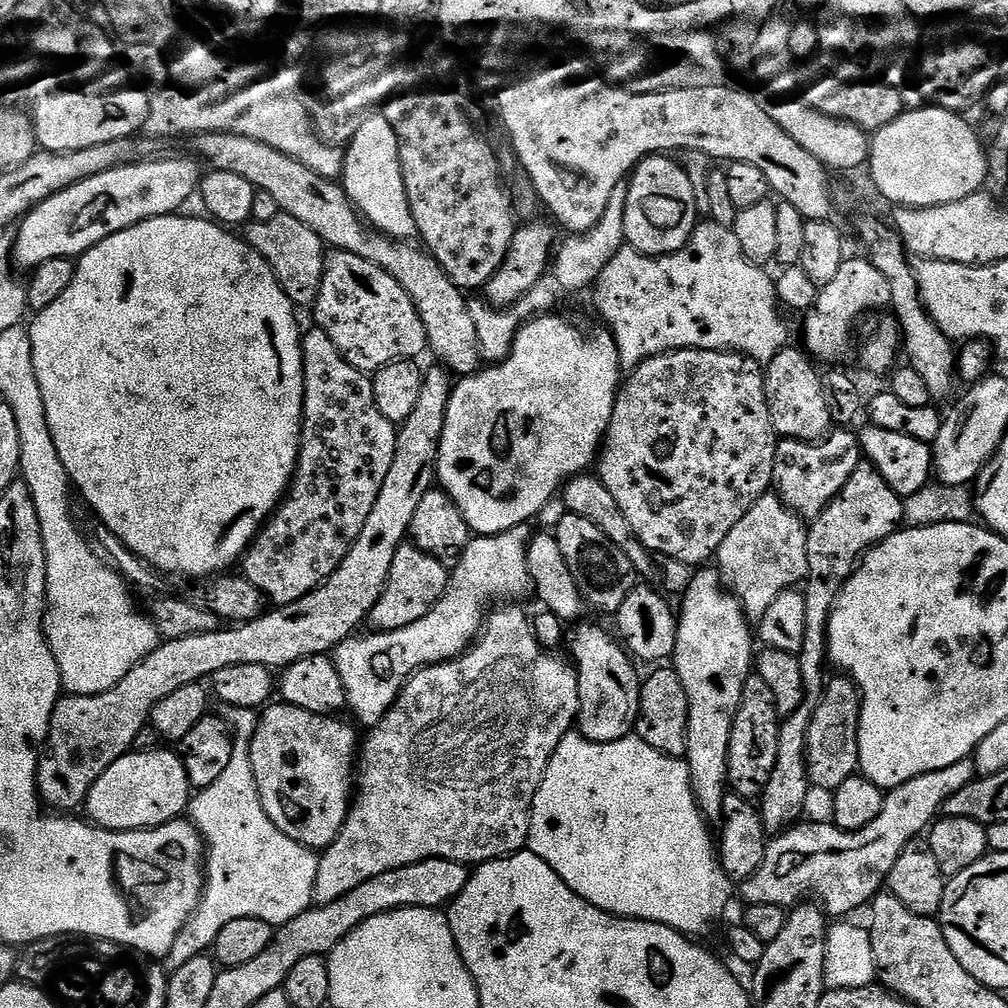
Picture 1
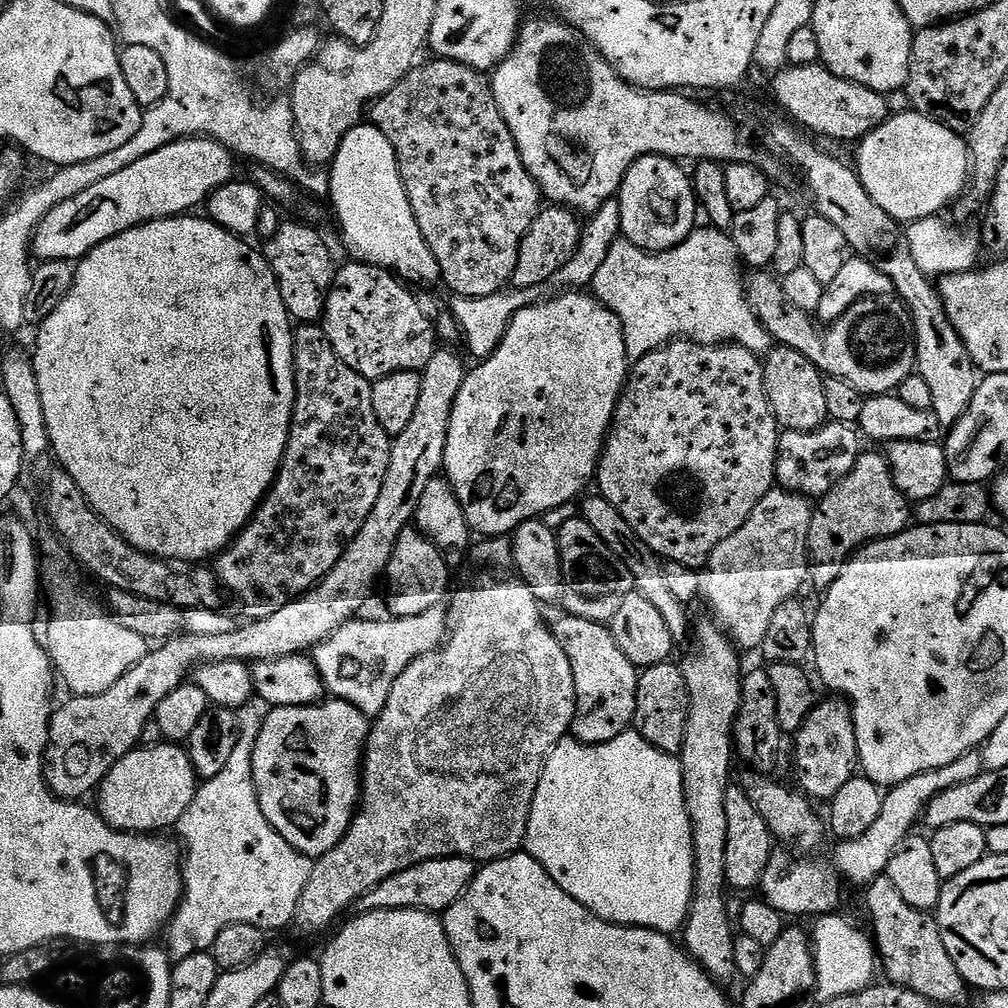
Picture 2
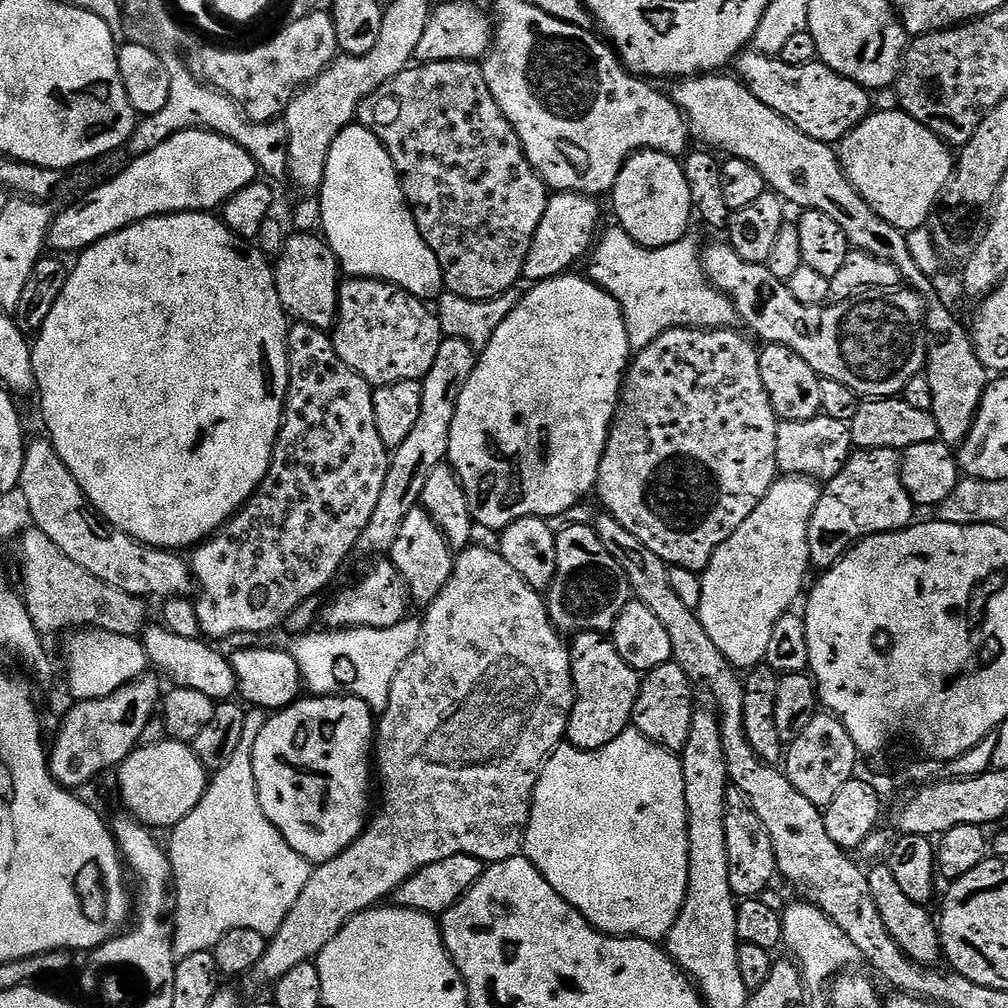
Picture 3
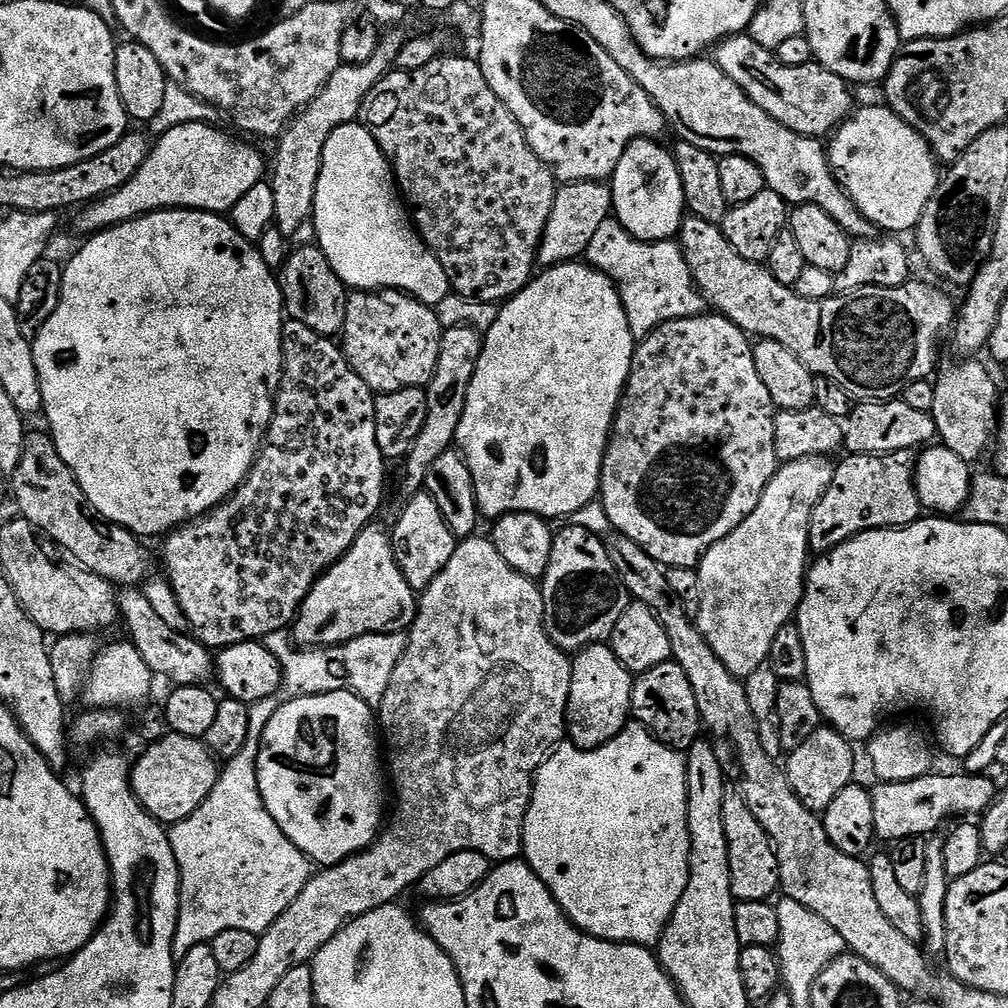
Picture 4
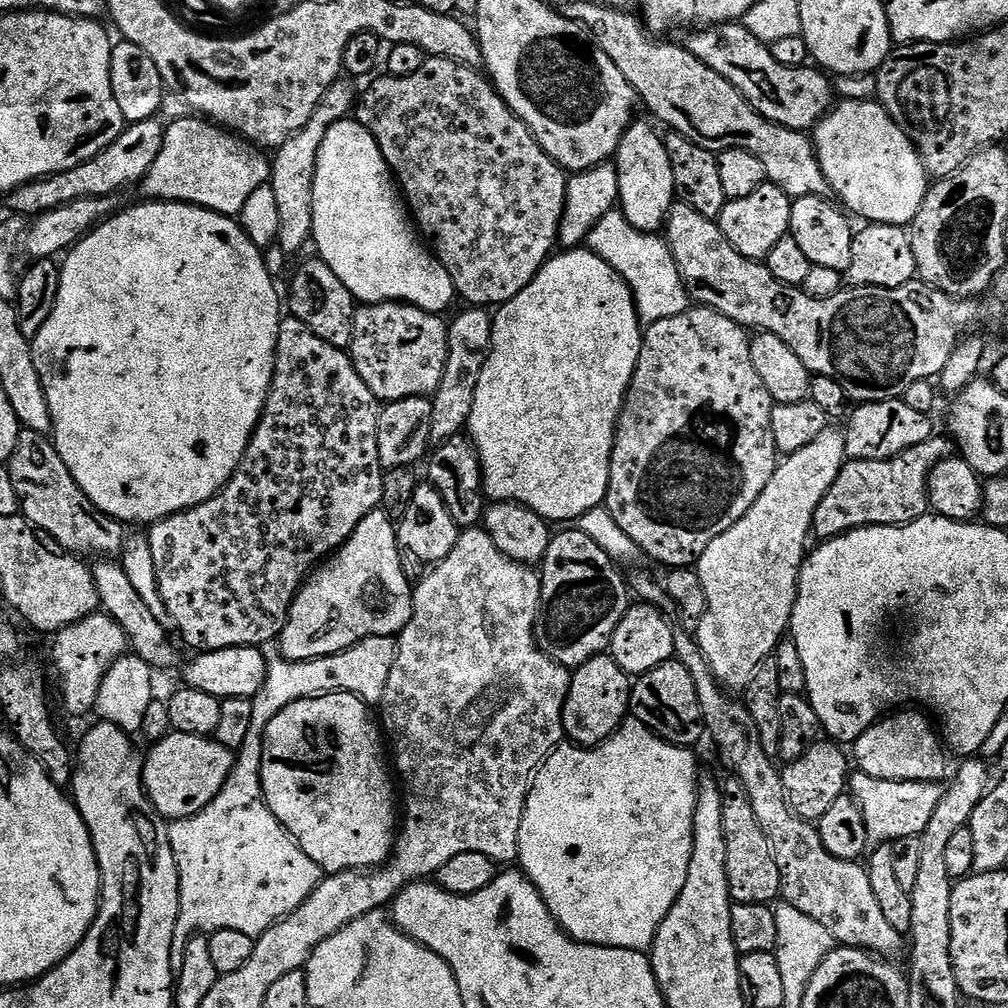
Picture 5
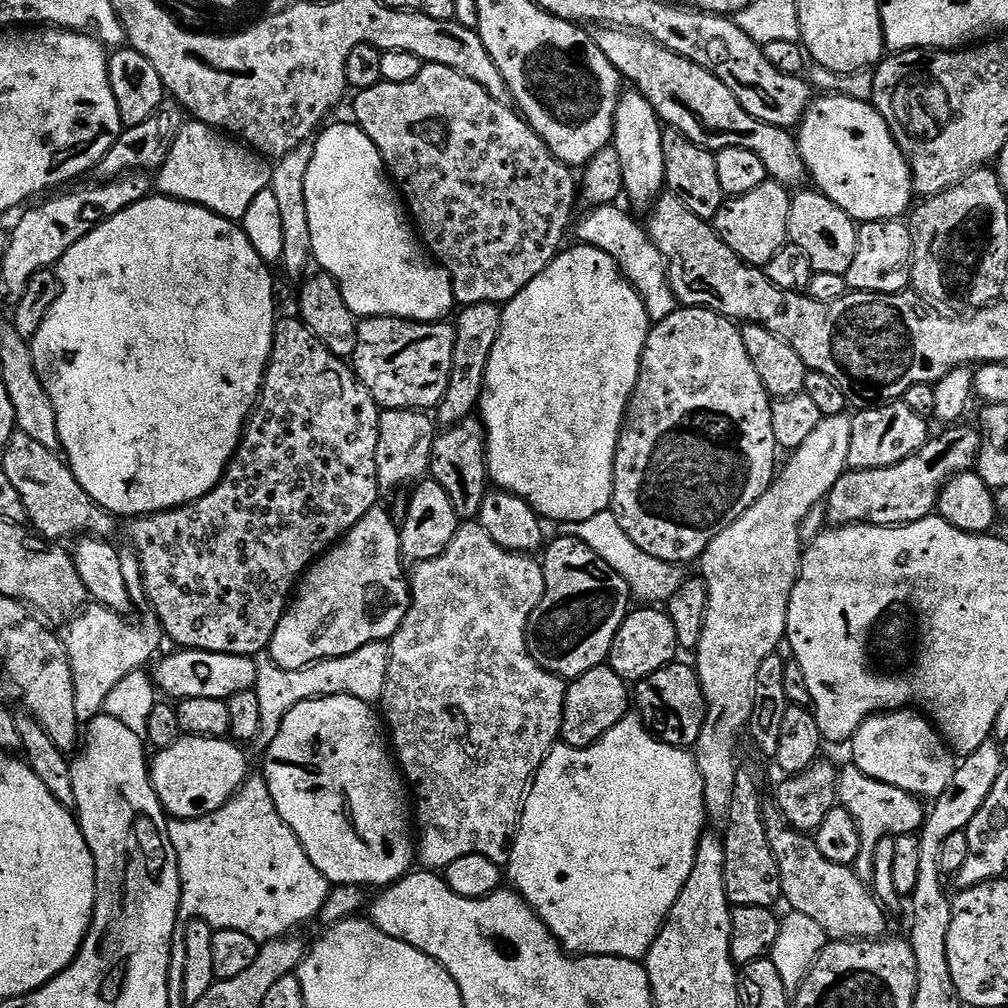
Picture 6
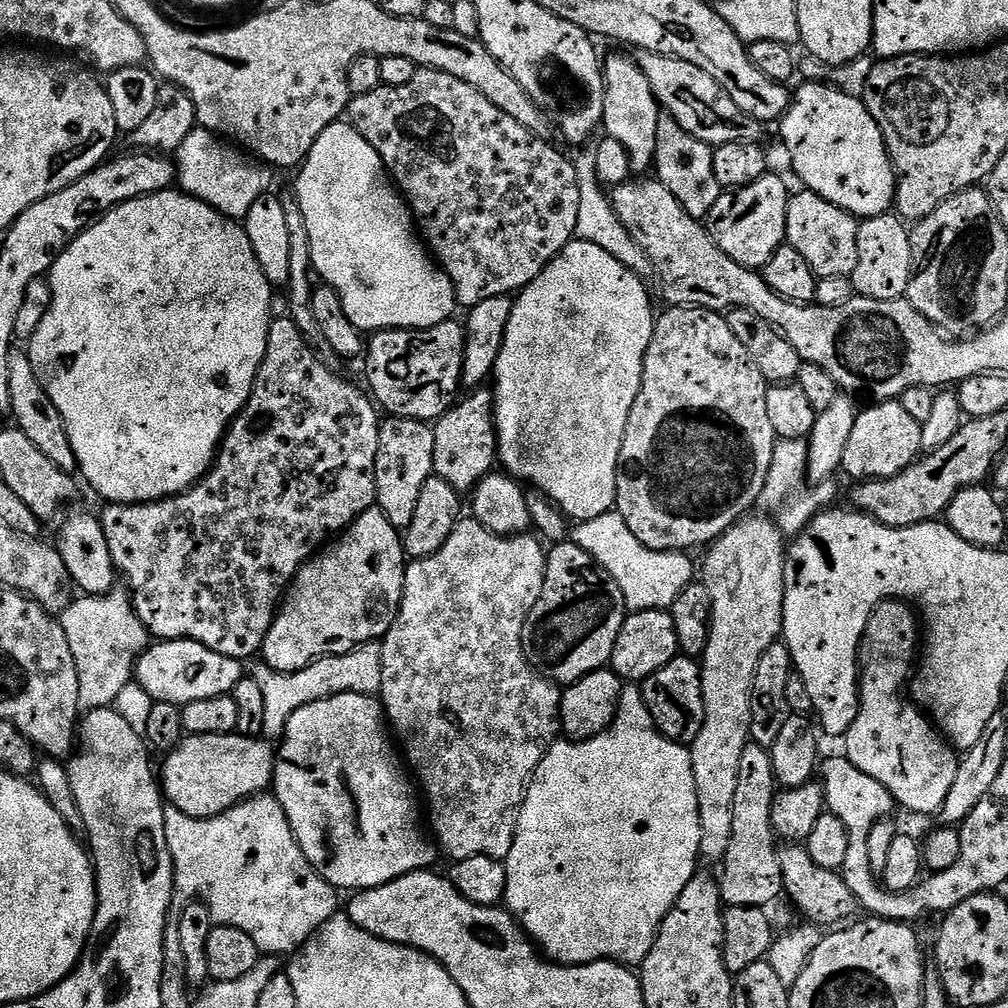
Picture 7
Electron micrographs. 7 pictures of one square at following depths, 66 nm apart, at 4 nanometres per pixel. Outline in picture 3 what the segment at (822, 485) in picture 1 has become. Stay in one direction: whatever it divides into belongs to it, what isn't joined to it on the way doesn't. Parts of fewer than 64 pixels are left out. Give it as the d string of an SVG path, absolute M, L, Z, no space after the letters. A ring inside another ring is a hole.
M823 414L806 422L778 423L776 435L776 470L780 474L799 474L817 482L833 480L844 468L845 462L852 457L852 429L848 424L838 422Z

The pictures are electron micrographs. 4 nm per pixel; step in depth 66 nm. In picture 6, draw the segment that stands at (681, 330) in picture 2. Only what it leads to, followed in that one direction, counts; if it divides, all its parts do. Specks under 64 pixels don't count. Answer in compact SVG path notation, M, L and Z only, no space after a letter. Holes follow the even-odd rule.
M604 204L600 208L592 208L589 213L581 224L579 221L575 225L574 236L575 232L577 236L575 239L581 244L589 244L591 248L602 250L610 254L610 258L614 258L620 273L635 286L637 294L642 298L648 311L649 321L661 320L676 311L678 301L668 281L668 263L664 261L664 255L648 235L645 225L631 220L616 204Z

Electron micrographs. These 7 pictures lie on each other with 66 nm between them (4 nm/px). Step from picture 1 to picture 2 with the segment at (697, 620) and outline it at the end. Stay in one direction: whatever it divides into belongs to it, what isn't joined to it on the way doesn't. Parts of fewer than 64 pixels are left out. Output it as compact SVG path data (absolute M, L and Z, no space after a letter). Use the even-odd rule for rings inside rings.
M705 618L697 628L695 625L694 640L695 636L696 653L688 661L683 661L682 664L690 698L690 710L686 722L686 738L678 757L682 766L686 814L690 818L690 826L692 827L696 862L696 889L692 892L692 909L688 911L688 920L682 929L682 937L684 936L682 944L688 955L696 963L701 964L713 980L725 982L724 980L737 975L734 962L734 942L736 941L734 920L733 917L732 920L728 917L728 904L724 901L724 888L726 889L726 790L733 779L734 729L736 715L740 713L741 653L724 631L711 619Z

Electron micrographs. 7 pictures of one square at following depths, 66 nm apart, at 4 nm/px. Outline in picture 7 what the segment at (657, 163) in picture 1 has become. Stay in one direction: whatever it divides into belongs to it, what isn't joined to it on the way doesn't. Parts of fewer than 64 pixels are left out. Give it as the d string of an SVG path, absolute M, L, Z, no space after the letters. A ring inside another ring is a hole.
M612 56L603 61L604 65L604 123L603 131L610 138L622 142L626 146L626 154L630 154L630 166L633 173L644 174L656 163L656 147L658 146L658 118L662 109L656 95L650 90L650 82L646 82L646 74L629 56Z

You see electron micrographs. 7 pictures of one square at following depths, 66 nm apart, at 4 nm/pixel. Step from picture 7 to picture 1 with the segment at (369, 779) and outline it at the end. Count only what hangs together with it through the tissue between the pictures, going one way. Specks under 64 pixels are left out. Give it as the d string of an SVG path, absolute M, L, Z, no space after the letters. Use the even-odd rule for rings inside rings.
M276 702L271 706L265 707L263 711L259 713L259 716L260 720L257 719L255 721L256 733L252 739L252 745L250 746L250 762L254 766L254 778L258 782L260 801L266 810L266 814L270 818L270 822L274 822L274 826L278 826L278 830L282 830L282 834L294 838L294 842L304 844L313 850L329 848L346 822L350 801L354 796L354 765L358 760L358 740L356 744L355 730L352 729L350 725L343 724L340 718L337 718L335 715L316 716L314 713L302 710L298 706L290 706L283 702Z

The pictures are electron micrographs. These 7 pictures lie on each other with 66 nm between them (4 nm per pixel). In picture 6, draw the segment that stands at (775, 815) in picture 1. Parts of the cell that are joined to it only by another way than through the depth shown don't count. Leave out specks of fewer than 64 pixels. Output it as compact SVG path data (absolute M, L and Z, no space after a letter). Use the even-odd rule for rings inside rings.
M952 426L947 430L944 430L944 433L942 433L941 436L933 435L917 452L910 454L910 458L902 458L902 462L898 462L894 466L882 466L881 468L875 468L874 470L858 470L857 468L854 468L844 472L842 478L838 478L838 482L834 482L834 486L828 492L826 501L827 523L832 526L843 526L845 524L876 524L880 528L895 528L901 524L913 524L914 522L924 520L928 516L933 515L933 513L937 511L940 502L940 491L944 489L944 483L952 476L957 476L959 472L975 469L976 457L980 455L980 446L982 443L981 433L977 431L975 427L973 427L974 429L960 427L964 426Z

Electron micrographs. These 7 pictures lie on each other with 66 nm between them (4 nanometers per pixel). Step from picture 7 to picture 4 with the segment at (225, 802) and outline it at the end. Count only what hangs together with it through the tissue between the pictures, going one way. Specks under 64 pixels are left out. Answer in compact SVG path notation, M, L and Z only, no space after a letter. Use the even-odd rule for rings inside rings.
M175 734L164 736L157 744L149 744L143 750L140 761L131 765L132 789L138 802L165 826L177 824L194 814L194 810L206 802L220 777L221 765L216 757L197 737Z

